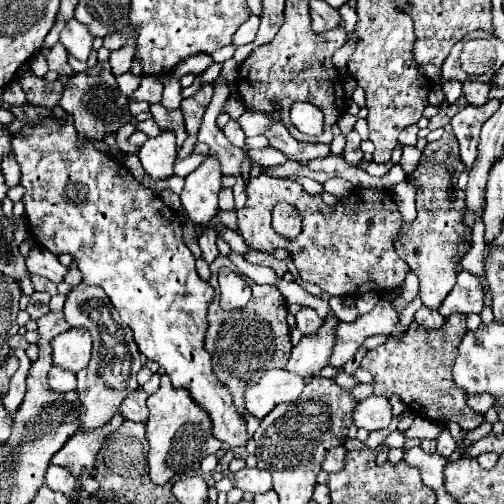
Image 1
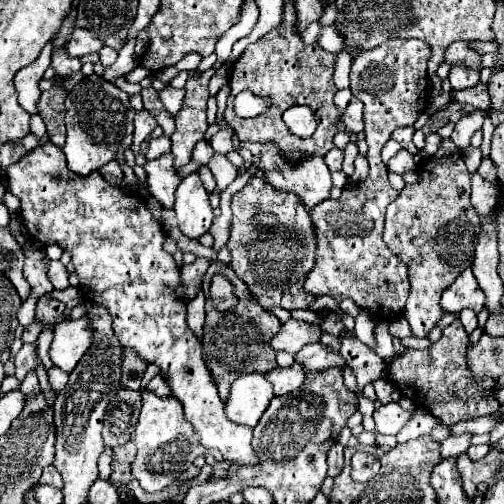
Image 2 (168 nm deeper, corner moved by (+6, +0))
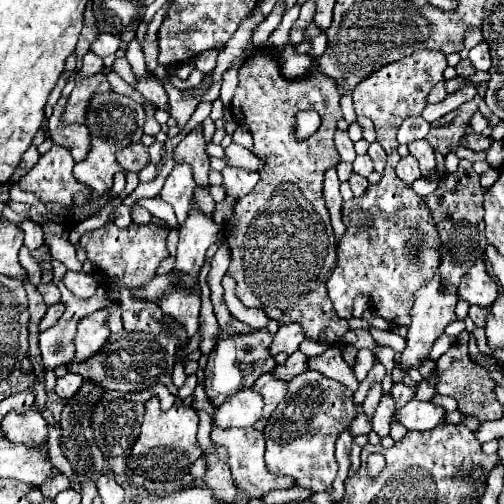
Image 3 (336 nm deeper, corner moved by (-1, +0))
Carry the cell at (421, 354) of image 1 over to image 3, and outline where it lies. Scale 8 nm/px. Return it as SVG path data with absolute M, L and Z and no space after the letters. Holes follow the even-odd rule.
M464 332L458 340L458 346L452 346L444 356L440 356L438 360L438 374L440 374L440 382L436 386L438 394L446 394L458 400L458 410L468 414L468 416L476 416L480 418L480 422L486 420L500 420L502 418L502 404L496 400L494 396L494 386L496 382L490 378L490 372L478 364L474 364L468 358L468 332Z

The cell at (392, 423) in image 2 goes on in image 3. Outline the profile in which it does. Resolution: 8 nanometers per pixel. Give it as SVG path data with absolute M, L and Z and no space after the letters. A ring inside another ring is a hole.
M412 398L402 410L396 412L396 420L404 424L408 430L430 430L434 426L444 424L446 410L432 402L420 402Z

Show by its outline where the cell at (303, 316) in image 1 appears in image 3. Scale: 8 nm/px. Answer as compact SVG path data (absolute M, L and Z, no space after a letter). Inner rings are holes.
M284 324L278 328L278 332L274 334L274 340L270 344L270 354L276 356L280 352L292 354L298 350L298 344L304 340L304 334L300 330L300 326L296 324Z

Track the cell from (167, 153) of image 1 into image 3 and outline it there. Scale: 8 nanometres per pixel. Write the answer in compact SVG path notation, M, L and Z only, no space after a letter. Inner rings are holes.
M176 164L174 170L170 172L170 176L166 178L160 198L166 200L174 208L178 224L182 224L188 218L188 210L190 210L192 198L194 198L194 188L196 188L196 182L192 178L190 166Z

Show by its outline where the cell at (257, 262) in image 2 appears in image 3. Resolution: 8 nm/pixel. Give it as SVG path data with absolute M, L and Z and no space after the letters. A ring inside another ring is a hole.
M264 52L260 56L248 58L242 64L242 68L238 70L238 80L240 82L232 98L232 116L240 126L250 130L254 142L252 152L264 162L264 168L258 170L260 180L254 190L236 202L232 218L222 226L226 244L232 254L228 276L236 280L234 292L246 308L262 308L268 318L280 324L300 324L308 340L334 344L350 330L350 326L346 320L336 316L332 300L326 294L326 280L332 276L338 260L338 244L322 196L322 182L324 172L340 162L340 154L334 148L332 140L336 122L338 118L342 118L340 92L336 90L336 84L332 84L332 78L320 74L320 70L314 70L308 80L286 80L280 74L278 62L274 58L268 58L268 54ZM300 110L314 110L322 116L322 126L314 136L306 140L296 138L296 112Z

